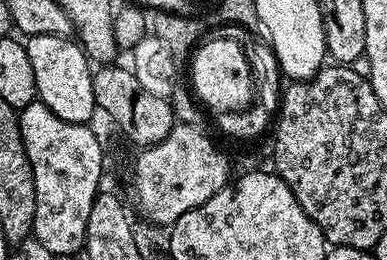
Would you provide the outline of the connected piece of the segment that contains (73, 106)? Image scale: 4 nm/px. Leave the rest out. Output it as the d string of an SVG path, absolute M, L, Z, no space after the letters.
M59 35L25 37L23 44L27 59L31 59L31 71L35 71L37 100L51 107L51 111L55 111L59 119L67 119L67 123L83 125L92 122L93 113L95 114L97 109L93 90L94 70L80 44L76 40Z

